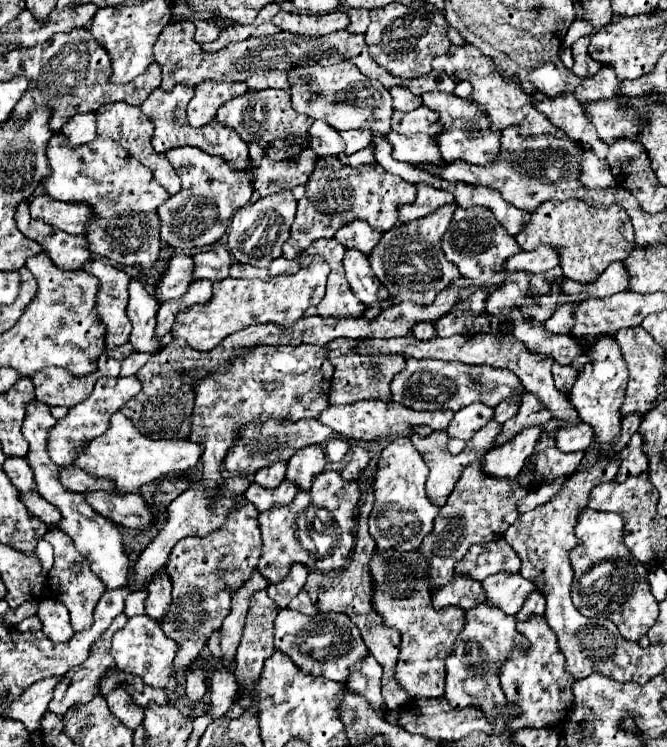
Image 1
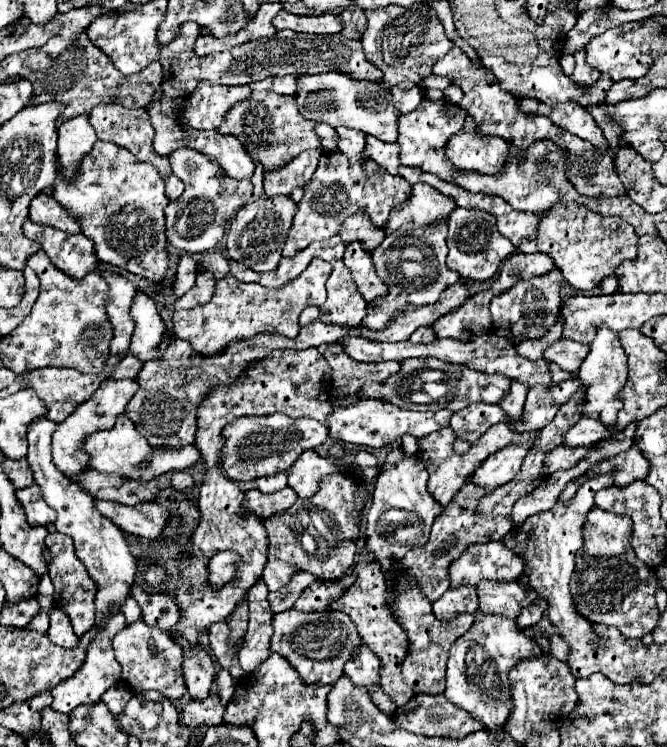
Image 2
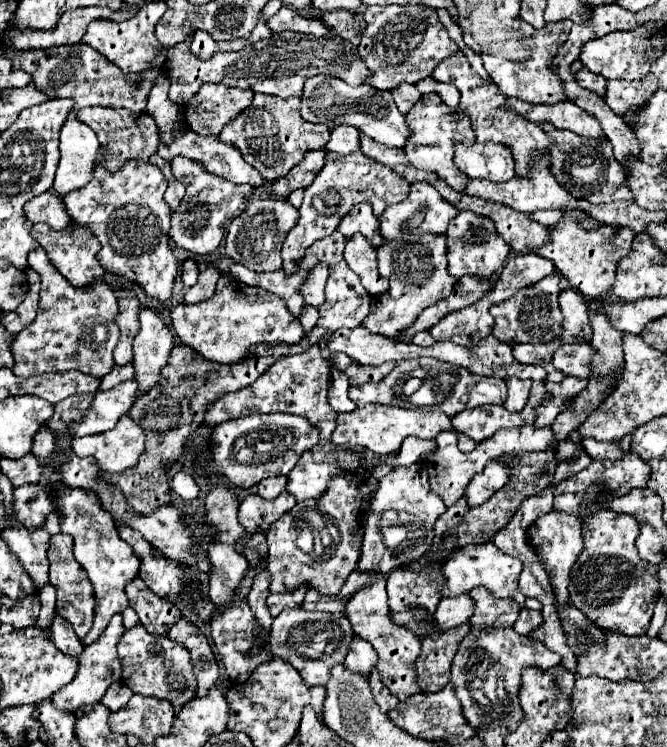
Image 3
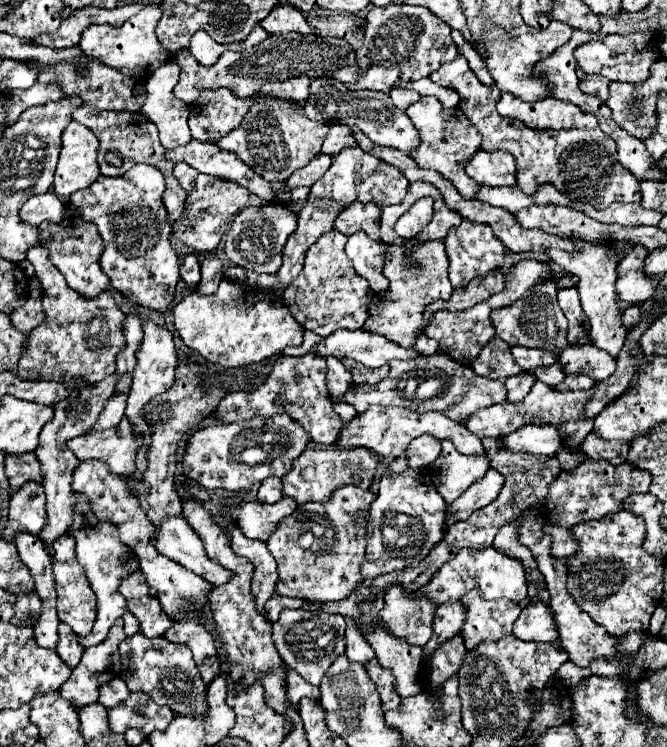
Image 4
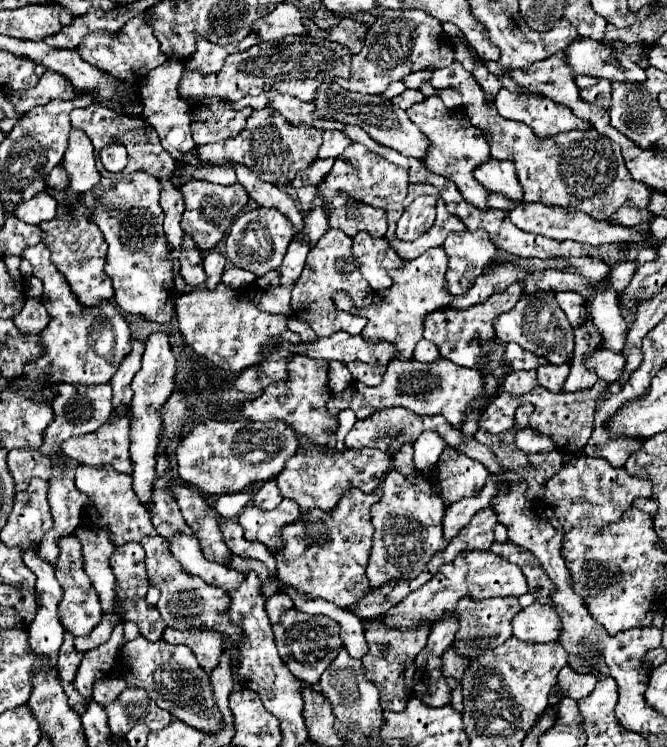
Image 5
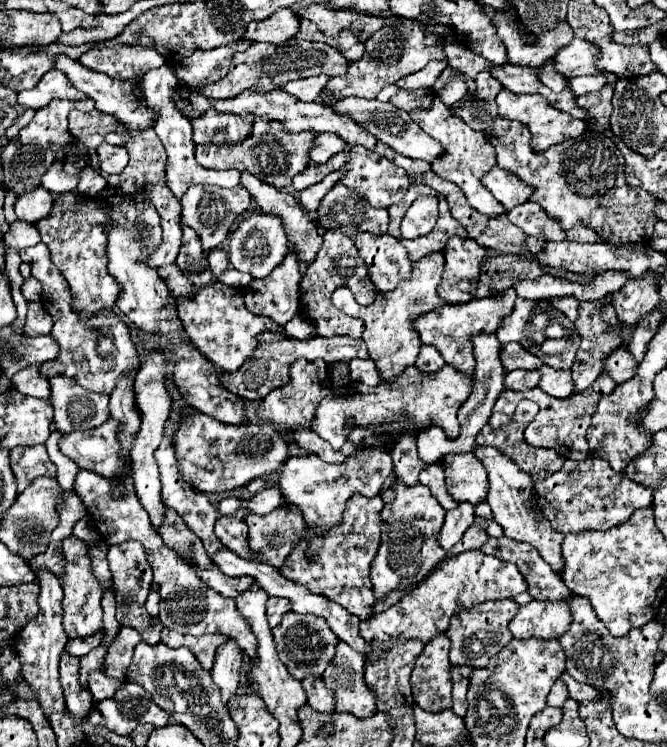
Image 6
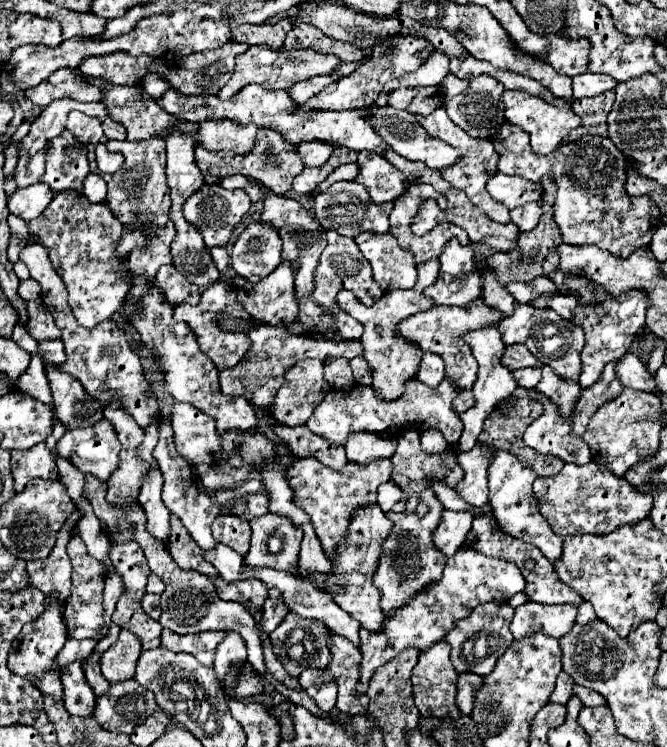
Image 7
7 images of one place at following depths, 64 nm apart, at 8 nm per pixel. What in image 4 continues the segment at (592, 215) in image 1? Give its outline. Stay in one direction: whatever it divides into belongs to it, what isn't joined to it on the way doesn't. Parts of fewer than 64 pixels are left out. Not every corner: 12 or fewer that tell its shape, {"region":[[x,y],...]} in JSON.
{"region":[[622,240],[588,242],[548,250],[578,278],[582,308],[596,348],[612,358],[628,330],[620,324],[614,284]]}

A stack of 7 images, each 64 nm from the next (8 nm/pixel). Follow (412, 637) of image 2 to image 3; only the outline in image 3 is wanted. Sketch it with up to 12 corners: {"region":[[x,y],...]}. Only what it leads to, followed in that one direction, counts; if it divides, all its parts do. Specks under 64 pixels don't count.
{"region":[[420,606],[412,616],[430,624],[414,662],[422,692],[440,692],[450,680],[452,656],[470,622],[438,630]]}

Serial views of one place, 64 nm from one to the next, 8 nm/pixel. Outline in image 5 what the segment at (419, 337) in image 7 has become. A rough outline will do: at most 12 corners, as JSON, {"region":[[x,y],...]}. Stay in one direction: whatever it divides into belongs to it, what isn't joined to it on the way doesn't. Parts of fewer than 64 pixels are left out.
{"region":[[518,280],[466,310],[438,308],[424,338],[458,366],[476,366],[494,318],[524,296]]}

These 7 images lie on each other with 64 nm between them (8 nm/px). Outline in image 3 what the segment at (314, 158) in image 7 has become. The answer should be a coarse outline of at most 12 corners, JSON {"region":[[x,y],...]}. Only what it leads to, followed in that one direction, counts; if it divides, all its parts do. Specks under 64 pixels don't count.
{"region":[[334,126],[326,148],[336,154],[360,150],[360,130]]}

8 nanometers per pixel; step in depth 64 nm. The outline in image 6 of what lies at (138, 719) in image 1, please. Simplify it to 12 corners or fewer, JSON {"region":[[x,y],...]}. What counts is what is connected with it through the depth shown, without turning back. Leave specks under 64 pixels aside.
{"region":[[94,672],[88,690],[96,702],[112,698],[124,682]]}

